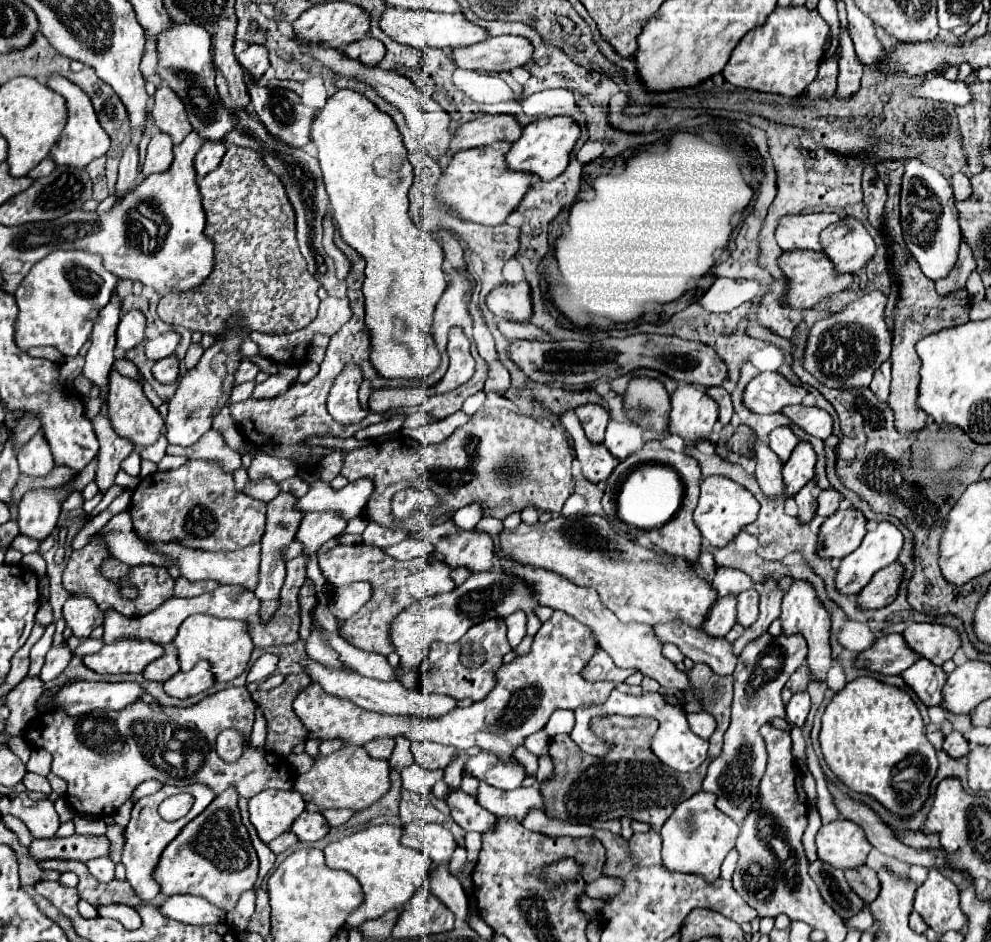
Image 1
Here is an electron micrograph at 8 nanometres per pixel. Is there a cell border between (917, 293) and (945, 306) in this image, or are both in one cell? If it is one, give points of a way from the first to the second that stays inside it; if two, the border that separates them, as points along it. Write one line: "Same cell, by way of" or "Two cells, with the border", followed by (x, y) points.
Same cell, by way of (931, 300)

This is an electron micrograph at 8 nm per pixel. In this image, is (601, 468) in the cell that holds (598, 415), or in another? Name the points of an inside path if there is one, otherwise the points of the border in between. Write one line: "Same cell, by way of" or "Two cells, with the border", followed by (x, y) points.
Two cells, with the border (575, 411), (576, 415), (578, 416), (578, 419), (580, 420), (580, 425), (582, 426), (584, 433), (586, 434), (586, 437), (592, 443), (603, 444)

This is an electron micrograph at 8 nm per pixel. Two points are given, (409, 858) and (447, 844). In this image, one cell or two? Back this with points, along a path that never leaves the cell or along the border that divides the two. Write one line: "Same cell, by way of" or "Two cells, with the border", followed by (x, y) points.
Two cells, with the border (403, 827), (400, 843), (403, 846), (422, 851), (424, 855), (428, 856), (433, 866)

